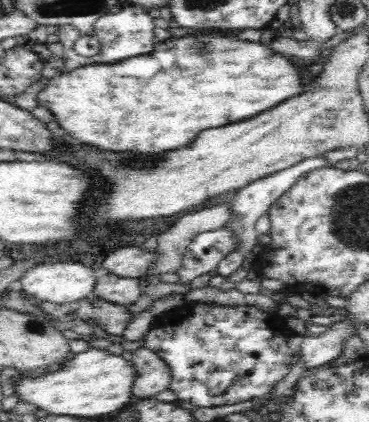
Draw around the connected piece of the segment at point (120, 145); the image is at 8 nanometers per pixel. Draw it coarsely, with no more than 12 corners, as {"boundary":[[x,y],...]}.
{"boundary":[[223,36],[74,68],[37,94],[75,142],[153,154],[303,89]]}

